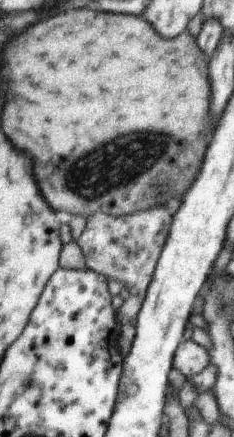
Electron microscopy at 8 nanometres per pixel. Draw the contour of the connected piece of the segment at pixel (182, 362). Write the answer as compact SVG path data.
M185 340L176 354L176 368L187 378L202 374L212 364L212 354L198 342Z

